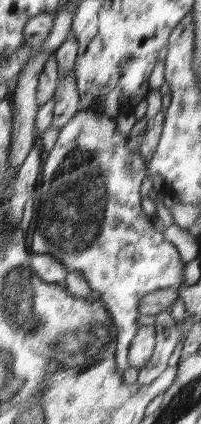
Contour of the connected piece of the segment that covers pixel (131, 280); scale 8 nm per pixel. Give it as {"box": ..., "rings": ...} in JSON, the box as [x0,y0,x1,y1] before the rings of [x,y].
{"box":[29,109,185,375],"rings":[[[93,109],[79,110],[71,117],[71,120],[67,121],[67,124],[63,125],[63,128],[60,128],[59,134],[53,148],[49,151],[45,164],[43,164],[43,172],[41,172],[42,182],[39,184],[36,193],[36,224],[33,234],[31,234],[29,249],[31,253],[35,254],[50,254],[53,258],[62,262],[69,272],[81,271],[87,284],[91,287],[91,291],[99,292],[99,299],[105,305],[105,309],[111,315],[111,321],[113,321],[113,325],[117,329],[116,367],[119,374],[123,375],[130,368],[128,365],[129,348],[131,348],[131,342],[139,332],[140,326],[137,323],[137,317],[140,316],[139,304],[141,304],[143,296],[147,296],[150,292],[159,291],[163,288],[178,286],[184,278],[185,265],[181,261],[177,247],[167,241],[163,237],[163,233],[156,232],[154,226],[149,221],[140,224],[144,213],[141,209],[142,199],[141,195],[139,195],[139,190],[141,190],[141,182],[145,178],[146,162],[143,161],[143,164],[137,164],[137,174],[131,174],[131,170],[133,170],[131,161],[134,151],[129,150],[127,146],[128,135],[118,132],[115,120],[109,116],[105,116],[103,112],[95,112]]]}

